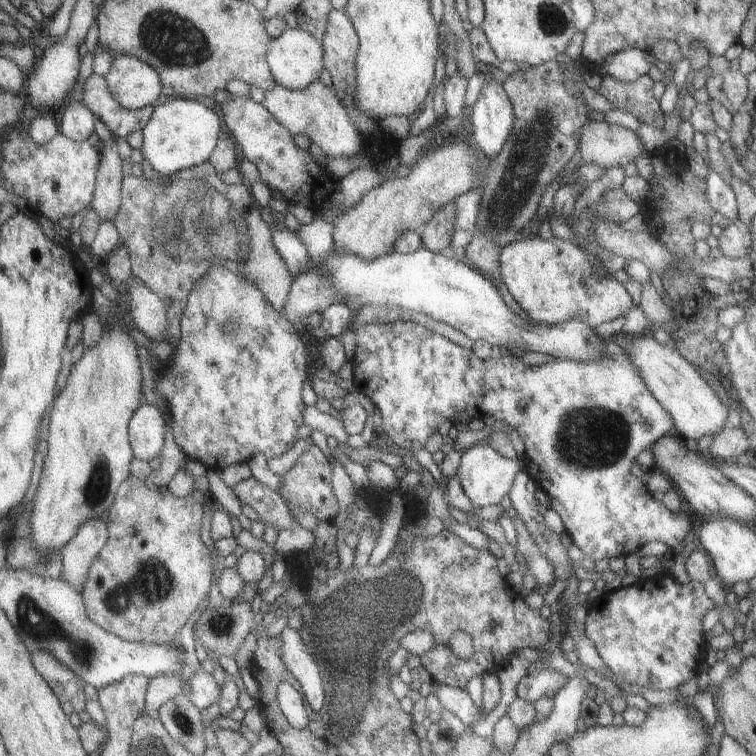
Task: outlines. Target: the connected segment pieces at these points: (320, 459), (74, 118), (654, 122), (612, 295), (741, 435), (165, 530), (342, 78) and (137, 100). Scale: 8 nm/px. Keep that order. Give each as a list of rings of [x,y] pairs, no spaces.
[[[316,445],[309,446],[305,452],[298,455],[293,466],[282,472],[280,476],[281,482],[276,492],[283,498],[288,509],[297,508],[311,513],[319,522],[333,522],[338,504],[330,487],[330,464]]]
[[[91,51],[82,57],[82,65],[80,66],[79,78],[74,92],[70,94],[66,107],[58,116],[60,133],[77,142],[89,140],[91,134],[96,132],[96,116],[81,102],[85,84],[95,74],[93,72],[94,54],[95,51]]]
[[[602,75],[593,77],[593,83],[596,91],[611,104],[611,108],[631,114],[639,124],[647,124],[662,131],[663,114],[652,95],[653,80],[648,75],[641,75],[629,82]]]
[[[538,236],[526,237],[510,242],[498,252],[497,265],[500,280],[505,284],[508,293],[533,323],[555,325],[567,320],[579,320],[579,322],[585,322],[587,326],[594,327],[621,316],[634,306],[631,296],[622,283],[617,282],[612,275],[595,274],[593,266],[587,262],[585,254],[577,248],[575,243],[557,237],[549,240],[540,239]]]
[[[724,426],[713,435],[713,440],[711,440],[706,454],[716,460],[733,461],[736,456],[749,450],[750,440],[751,438],[747,437],[747,434],[739,426]]]
[[[131,475],[119,487],[115,502],[111,505],[106,515],[109,524],[110,538],[103,547],[102,554],[98,560],[93,562],[90,574],[82,587],[84,605],[86,606],[89,618],[107,632],[127,640],[127,642],[147,642],[147,644],[171,644],[177,641],[178,635],[182,632],[183,626],[189,622],[189,618],[197,612],[201,602],[207,598],[211,586],[213,586],[213,564],[211,560],[211,546],[203,542],[203,522],[207,522],[207,514],[203,514],[203,503],[197,502],[193,496],[175,496],[169,490],[150,490],[141,480]]]
[[[331,9],[326,16],[322,39],[322,65],[331,76],[331,90],[342,100],[345,95],[353,100],[355,82],[355,53],[358,40],[352,22],[347,20],[342,9]]]
[[[116,54],[111,72],[104,77],[113,98],[129,110],[143,109],[163,94],[158,70],[135,56]]]

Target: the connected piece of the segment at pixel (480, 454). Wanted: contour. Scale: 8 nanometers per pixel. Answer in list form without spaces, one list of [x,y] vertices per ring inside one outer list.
[[[484,441],[470,446],[460,455],[455,476],[457,476],[463,494],[469,499],[472,508],[482,510],[484,506],[497,504],[507,494],[515,476],[519,474],[521,464],[522,461],[517,457],[515,460],[503,458],[495,450],[491,450],[487,441]]]

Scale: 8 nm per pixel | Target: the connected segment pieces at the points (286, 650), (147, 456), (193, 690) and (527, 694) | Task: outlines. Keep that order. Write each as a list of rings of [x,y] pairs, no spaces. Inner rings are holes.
[[[284,627],[279,634],[281,662],[297,680],[299,691],[309,710],[317,712],[325,702],[325,691],[319,674],[319,664],[309,656],[296,629]]]
[[[144,403],[139,407],[129,425],[131,446],[136,458],[150,461],[160,456],[167,438],[166,418],[165,412],[157,406]]]
[[[199,668],[193,674],[193,678],[184,685],[183,693],[199,707],[199,710],[203,710],[218,702],[222,697],[222,688],[217,678],[213,676],[213,672],[206,672],[203,668]]]
[[[543,666],[536,672],[525,674],[520,678],[515,686],[515,695],[517,698],[534,703],[541,696],[552,698],[565,682],[567,682],[567,676]]]

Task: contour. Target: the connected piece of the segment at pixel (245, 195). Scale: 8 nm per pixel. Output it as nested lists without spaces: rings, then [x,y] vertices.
[[[209,161],[164,177],[167,177],[164,184],[157,184],[143,176],[125,177],[122,182],[122,203],[113,223],[119,232],[120,243],[131,254],[134,276],[139,277],[157,296],[170,303],[166,342],[173,348],[179,344],[181,319],[187,308],[189,293],[195,282],[207,274],[210,266],[224,266],[251,280],[266,296],[267,302],[280,313],[285,306],[293,276],[269,240],[269,230],[259,218],[257,201],[251,200],[249,184],[225,184],[218,170]]]

